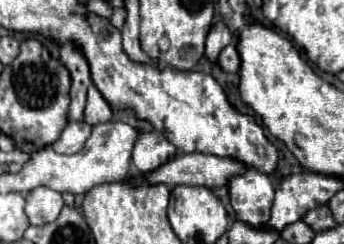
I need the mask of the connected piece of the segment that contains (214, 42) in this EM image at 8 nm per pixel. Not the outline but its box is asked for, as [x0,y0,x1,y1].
[206,20,232,62]

